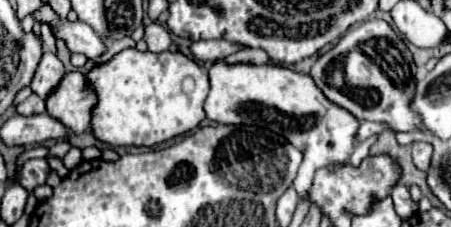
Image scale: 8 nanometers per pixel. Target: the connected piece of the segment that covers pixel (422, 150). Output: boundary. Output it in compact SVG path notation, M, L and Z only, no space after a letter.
M414 142L412 148L412 158L418 170L428 170L430 168L430 156L432 156L432 144L428 142Z

